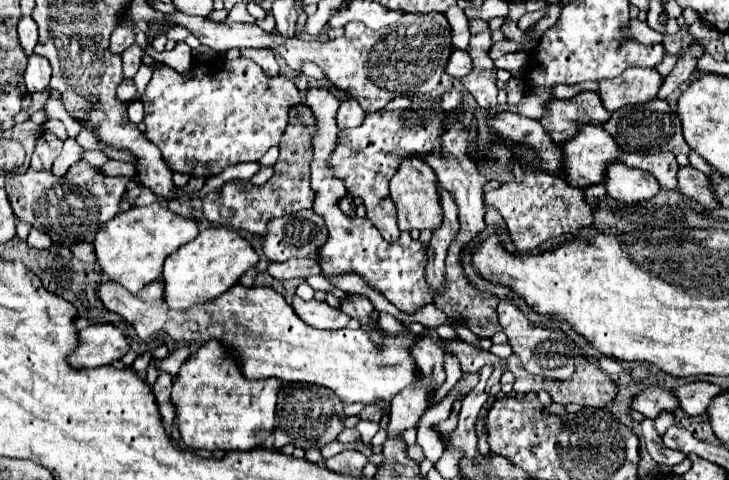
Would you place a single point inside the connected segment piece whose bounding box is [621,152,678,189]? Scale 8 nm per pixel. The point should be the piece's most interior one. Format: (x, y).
(663, 166)

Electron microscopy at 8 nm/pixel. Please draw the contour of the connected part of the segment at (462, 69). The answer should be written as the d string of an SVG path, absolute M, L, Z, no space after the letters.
M452 49L450 59L448 59L448 65L446 65L446 73L452 75L454 79L460 79L466 73L470 73L470 55L466 51Z

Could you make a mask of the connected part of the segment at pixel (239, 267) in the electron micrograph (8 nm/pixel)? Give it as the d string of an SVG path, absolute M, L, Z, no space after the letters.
M228 227L204 229L194 241L182 245L180 249L176 249L166 257L162 273L166 303L172 309L186 309L196 303L206 303L210 299L216 299L232 285L236 285L238 279L248 269L256 267L258 261L260 261L258 253L236 231Z

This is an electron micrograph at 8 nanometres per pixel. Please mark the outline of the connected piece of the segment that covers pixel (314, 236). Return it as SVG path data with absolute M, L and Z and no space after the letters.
M312 209L270 221L264 237L264 253L270 261L312 257L328 241L328 229Z

